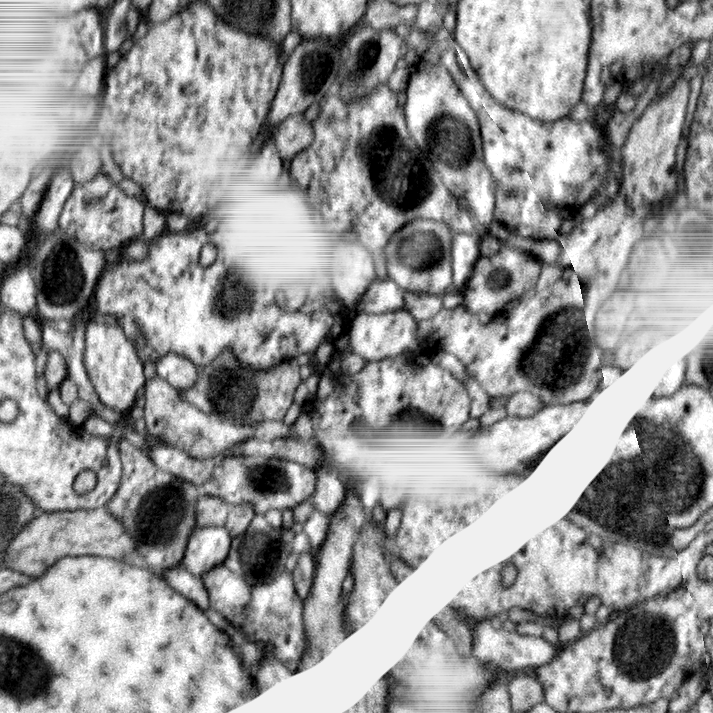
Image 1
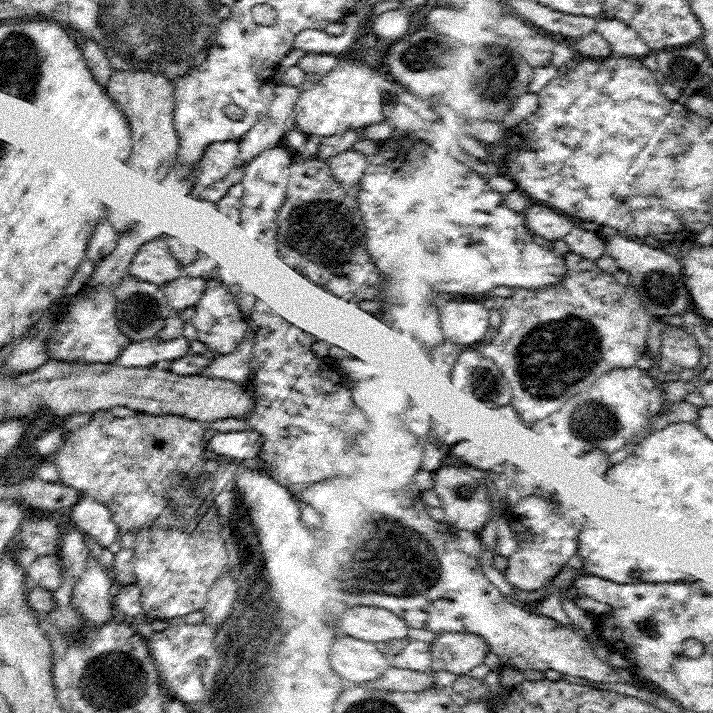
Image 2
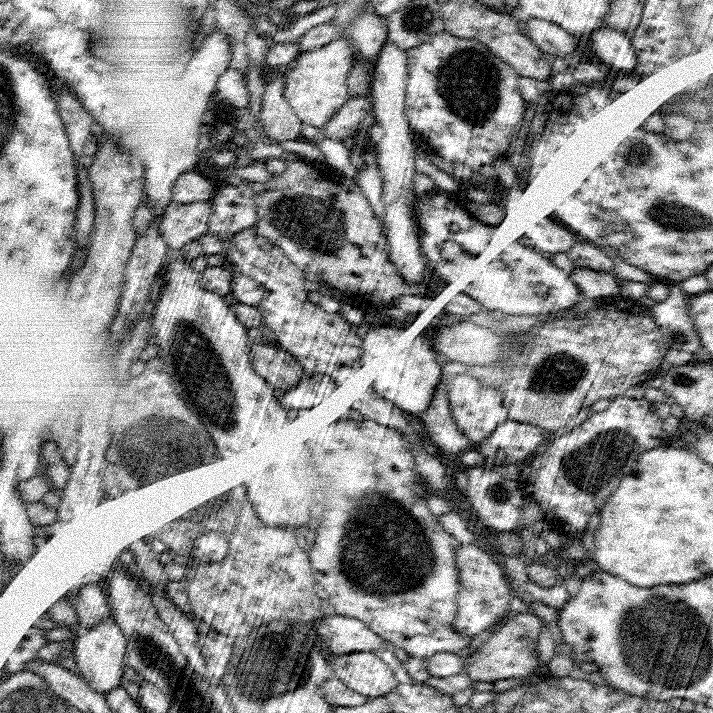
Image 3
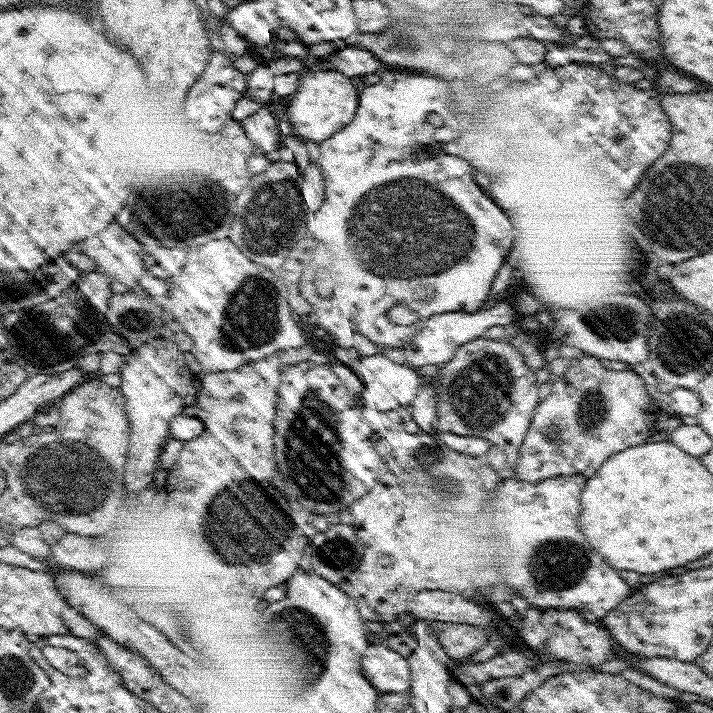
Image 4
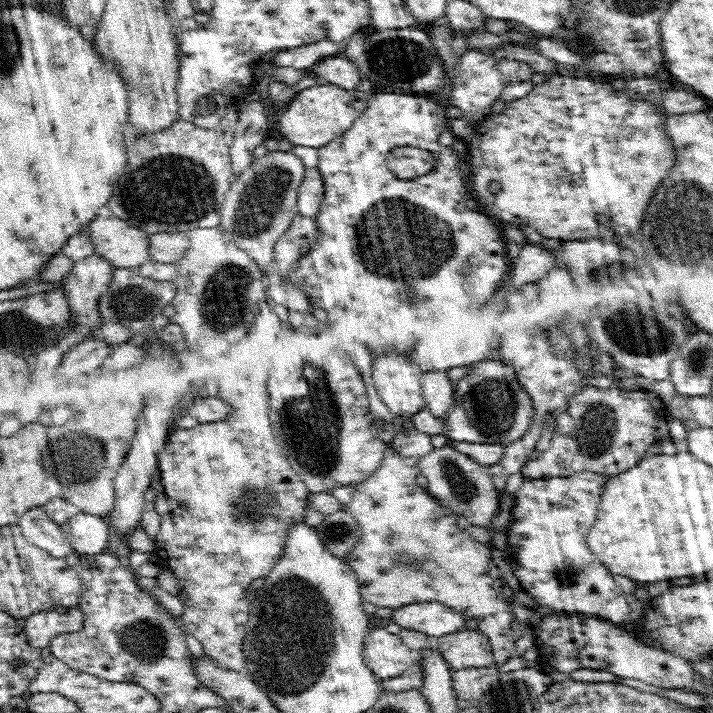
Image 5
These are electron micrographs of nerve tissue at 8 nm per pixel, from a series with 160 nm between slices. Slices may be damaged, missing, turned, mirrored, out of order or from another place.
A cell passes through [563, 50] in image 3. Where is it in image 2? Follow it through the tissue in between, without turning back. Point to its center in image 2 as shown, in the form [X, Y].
[556, 23]

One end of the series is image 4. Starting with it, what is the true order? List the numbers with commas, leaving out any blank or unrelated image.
4, 5, 1, 2, 3

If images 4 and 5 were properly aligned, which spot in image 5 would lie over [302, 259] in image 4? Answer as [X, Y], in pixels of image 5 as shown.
[290, 248]

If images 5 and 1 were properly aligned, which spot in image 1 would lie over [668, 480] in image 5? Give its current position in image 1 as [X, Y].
[485, 29]

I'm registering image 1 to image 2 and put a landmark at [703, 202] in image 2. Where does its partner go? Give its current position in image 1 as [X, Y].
[254, 12]

